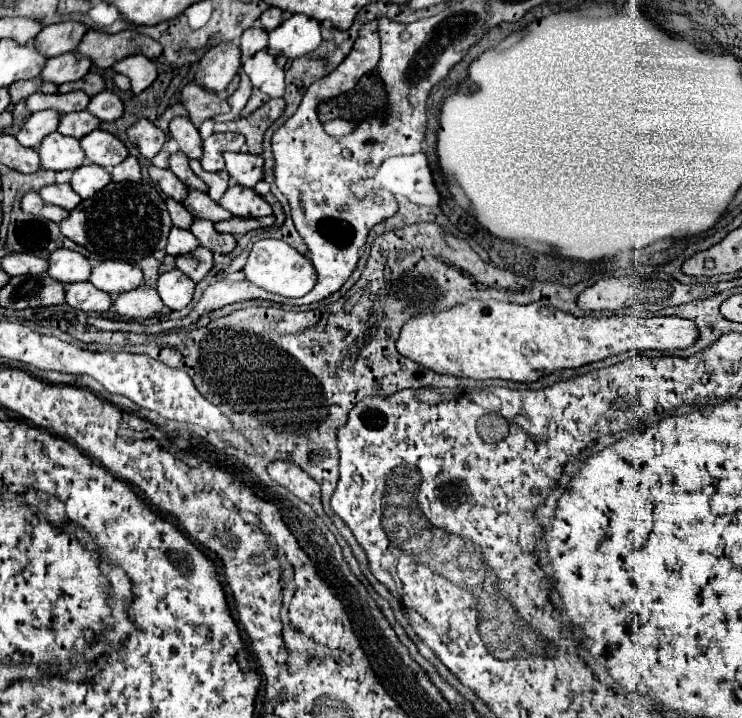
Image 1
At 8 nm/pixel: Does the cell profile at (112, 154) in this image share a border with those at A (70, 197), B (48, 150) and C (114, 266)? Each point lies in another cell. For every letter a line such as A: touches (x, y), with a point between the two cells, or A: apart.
A: apart
B: touches (82, 150)
C: apart

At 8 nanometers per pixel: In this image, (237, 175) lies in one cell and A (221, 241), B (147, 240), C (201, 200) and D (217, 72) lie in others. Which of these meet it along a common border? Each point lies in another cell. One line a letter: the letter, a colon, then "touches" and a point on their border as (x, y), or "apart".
A: apart
B: apart
C: apart
D: apart

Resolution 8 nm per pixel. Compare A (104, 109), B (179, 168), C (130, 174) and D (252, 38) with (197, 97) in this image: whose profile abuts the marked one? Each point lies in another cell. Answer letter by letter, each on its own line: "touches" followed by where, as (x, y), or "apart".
A: apart
B: apart
C: apart
D: apart

